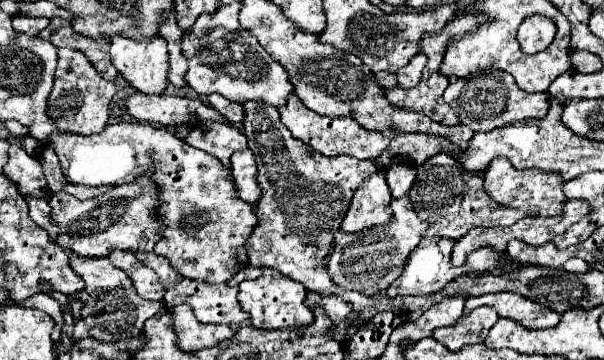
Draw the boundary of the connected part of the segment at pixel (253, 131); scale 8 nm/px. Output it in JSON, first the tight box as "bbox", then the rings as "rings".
{"bbox":[242,103,384,337],"rings":[[[244,103],[242,131],[248,137],[248,147],[256,157],[256,183],[262,191],[262,197],[256,203],[256,215],[260,223],[246,245],[250,265],[276,269],[282,275],[300,281],[308,291],[322,295],[338,293],[346,301],[354,303],[358,319],[352,325],[343,321],[334,328],[334,333],[328,331],[326,337],[353,333],[358,324],[372,319],[378,311],[382,311],[380,303],[384,297],[362,297],[358,291],[338,289],[326,273],[326,251],[330,251],[330,243],[334,241],[342,219],[346,217],[354,191],[366,177],[376,173],[378,167],[372,161],[358,161],[346,155],[324,157],[300,139],[294,139],[290,131],[280,123],[278,109],[270,107],[268,103]]]}

